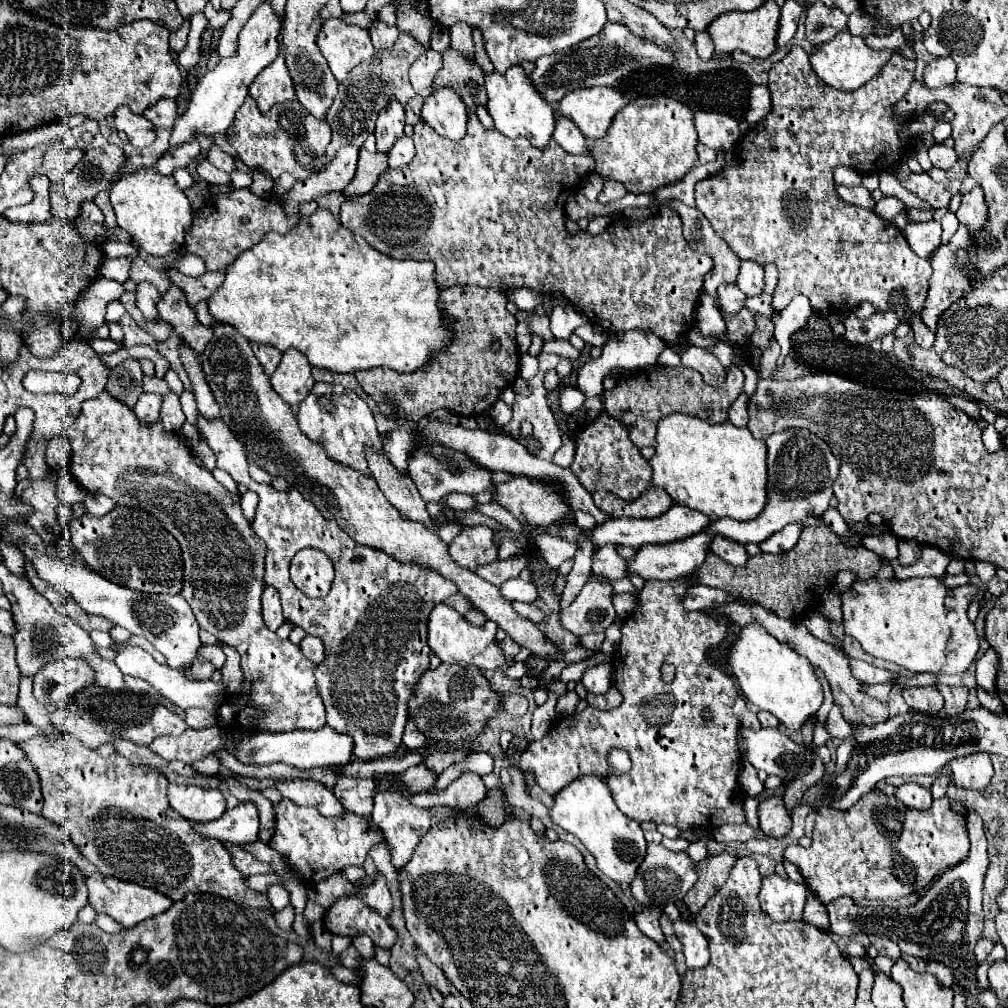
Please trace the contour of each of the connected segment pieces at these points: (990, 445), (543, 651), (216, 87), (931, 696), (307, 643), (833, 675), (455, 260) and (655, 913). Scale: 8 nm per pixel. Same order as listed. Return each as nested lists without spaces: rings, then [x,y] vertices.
[[[987,423],[987,427],[983,429],[983,443],[987,451],[997,451],[1001,447],[1001,435],[995,431],[993,423]]]
[[[217,321],[213,325],[213,339],[207,343],[201,361],[207,385],[221,407],[221,417],[241,441],[249,461],[265,469],[271,477],[283,477],[291,487],[299,489],[323,513],[323,517],[337,521],[347,533],[351,533],[357,543],[383,549],[399,561],[419,561],[421,565],[427,565],[441,573],[445,579],[451,579],[459,591],[469,597],[475,609],[505,629],[507,635],[511,635],[517,643],[531,649],[535,655],[555,659],[557,647],[551,645],[531,621],[517,615],[511,603],[501,597],[495,585],[483,581],[473,571],[451,561],[449,545],[441,541],[437,533],[431,533],[431,529],[419,525],[417,521],[403,519],[401,513],[385,499],[373,477],[331,461],[327,453],[315,445],[315,441],[303,437],[303,431],[299,429],[291,407],[275,393],[269,377],[263,373],[263,367],[251,349],[251,343],[239,335],[237,329],[231,329],[231,325]]]
[[[263,1],[255,9],[255,13],[249,17],[249,21],[243,25],[243,29],[239,31],[235,57],[227,57],[227,61],[221,59],[215,65],[213,73],[205,75],[199,81],[185,115],[177,117],[175,121],[171,141],[169,141],[171,145],[187,143],[197,133],[215,135],[215,133],[227,131],[227,127],[233,123],[237,109],[243,105],[247,97],[247,87],[251,85],[251,81],[257,77],[257,73],[261,73],[267,65],[271,65],[271,61],[275,61],[275,57],[279,55],[279,31],[281,31],[281,17],[275,13],[269,1]]]
[[[935,687],[903,689],[903,699],[911,709],[915,709],[919,713],[937,715],[943,709],[943,697]]]
[[[307,635],[301,643],[299,643],[299,649],[303,649],[303,655],[313,661],[313,663],[319,663],[323,661],[323,643],[319,637],[311,637]]]
[[[737,601],[731,603],[731,605],[715,605],[715,611],[717,611],[719,615],[727,617],[729,621],[737,623],[737,625],[747,625],[747,623],[753,623],[753,621],[755,621],[755,623],[761,623],[761,625],[767,629],[767,633],[771,633],[777,641],[787,643],[787,645],[793,647],[797,653],[805,655],[805,657],[811,661],[813,667],[819,667],[819,669],[825,673],[825,677],[827,677],[827,681],[829,681],[829,685],[831,685],[831,693],[833,693],[833,697],[835,697],[835,703],[841,707],[845,721],[849,721],[849,723],[865,723],[865,725],[875,725],[875,723],[887,721],[887,717],[889,717],[889,707],[887,707],[887,703],[879,703],[879,701],[867,697],[865,693],[861,693],[861,683],[859,683],[857,679],[853,679],[851,669],[849,669],[849,659],[847,659],[847,655],[845,655],[843,651],[839,651],[837,647],[833,647],[833,645],[829,645],[829,643],[819,641],[817,637],[813,637],[813,635],[805,629],[805,625],[803,625],[801,621],[781,619],[781,617],[777,617],[775,613],[767,611],[767,609],[761,607],[761,605],[739,605]]]
[[[469,115],[467,121],[467,135],[463,137],[463,141],[447,141],[445,137],[441,137],[439,133],[435,133],[427,123],[417,123],[415,125],[415,133],[413,133],[413,141],[415,141],[415,157],[413,161],[403,167],[403,169],[387,169],[383,171],[383,177],[377,181],[375,189],[371,189],[371,193],[359,195],[359,197],[349,197],[345,199],[345,203],[341,205],[341,223],[351,229],[353,233],[361,235],[367,243],[373,245],[373,249],[377,249],[379,253],[393,257],[393,259],[429,259],[435,263],[435,281],[441,289],[449,289],[453,285],[479,285],[479,287],[493,287],[499,291],[509,291],[509,289],[517,289],[517,287],[527,287],[533,289],[537,293],[563,293],[575,307],[579,307],[593,325],[601,327],[605,333],[615,333],[615,331],[631,331],[631,329],[643,329],[643,331],[653,331],[657,337],[661,337],[663,341],[675,343],[679,337],[687,335],[693,327],[693,311],[695,305],[699,301],[699,293],[703,287],[703,277],[711,271],[711,257],[693,251],[687,245],[687,239],[683,237],[681,229],[677,229],[675,225],[681,227],[681,217],[675,213],[675,209],[669,207],[669,203],[663,203],[659,207],[659,213],[653,217],[639,221],[617,221],[611,223],[603,233],[599,235],[591,235],[591,233],[571,233],[565,223],[567,223],[567,215],[565,215],[565,203],[567,199],[577,191],[579,183],[583,181],[583,177],[587,177],[589,173],[595,171],[595,159],[591,155],[571,155],[567,151],[563,151],[555,141],[551,141],[551,145],[547,145],[547,149],[535,149],[527,139],[507,139],[503,137],[499,131],[495,129],[487,129],[481,125],[481,121],[477,119],[477,115]]]
[[[645,909],[641,911],[639,915],[635,915],[635,921],[637,921],[637,927],[649,937],[653,939],[655,943],[665,943],[665,937],[663,937],[663,931],[659,927],[659,915],[661,915],[661,909]]]

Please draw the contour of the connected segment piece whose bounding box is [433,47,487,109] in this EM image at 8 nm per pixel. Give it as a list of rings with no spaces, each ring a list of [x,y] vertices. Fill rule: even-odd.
[[[449,47],[443,53],[443,69],[437,73],[433,87],[453,87],[471,109],[475,105],[487,103],[487,93],[483,85],[483,71],[477,63],[469,61],[463,53]]]

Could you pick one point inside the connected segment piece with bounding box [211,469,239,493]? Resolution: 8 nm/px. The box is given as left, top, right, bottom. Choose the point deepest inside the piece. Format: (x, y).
(225, 479)

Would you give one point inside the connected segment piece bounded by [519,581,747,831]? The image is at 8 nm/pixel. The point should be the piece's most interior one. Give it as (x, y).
(685, 769)

